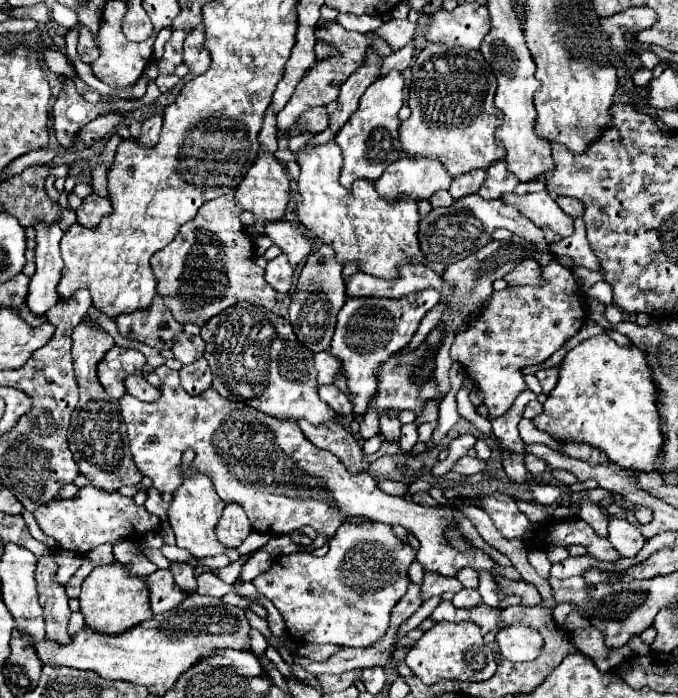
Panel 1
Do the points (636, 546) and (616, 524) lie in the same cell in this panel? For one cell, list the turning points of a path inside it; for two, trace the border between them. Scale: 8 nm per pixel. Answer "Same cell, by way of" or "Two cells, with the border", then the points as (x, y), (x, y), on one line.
Same cell, by way of (635, 547)

